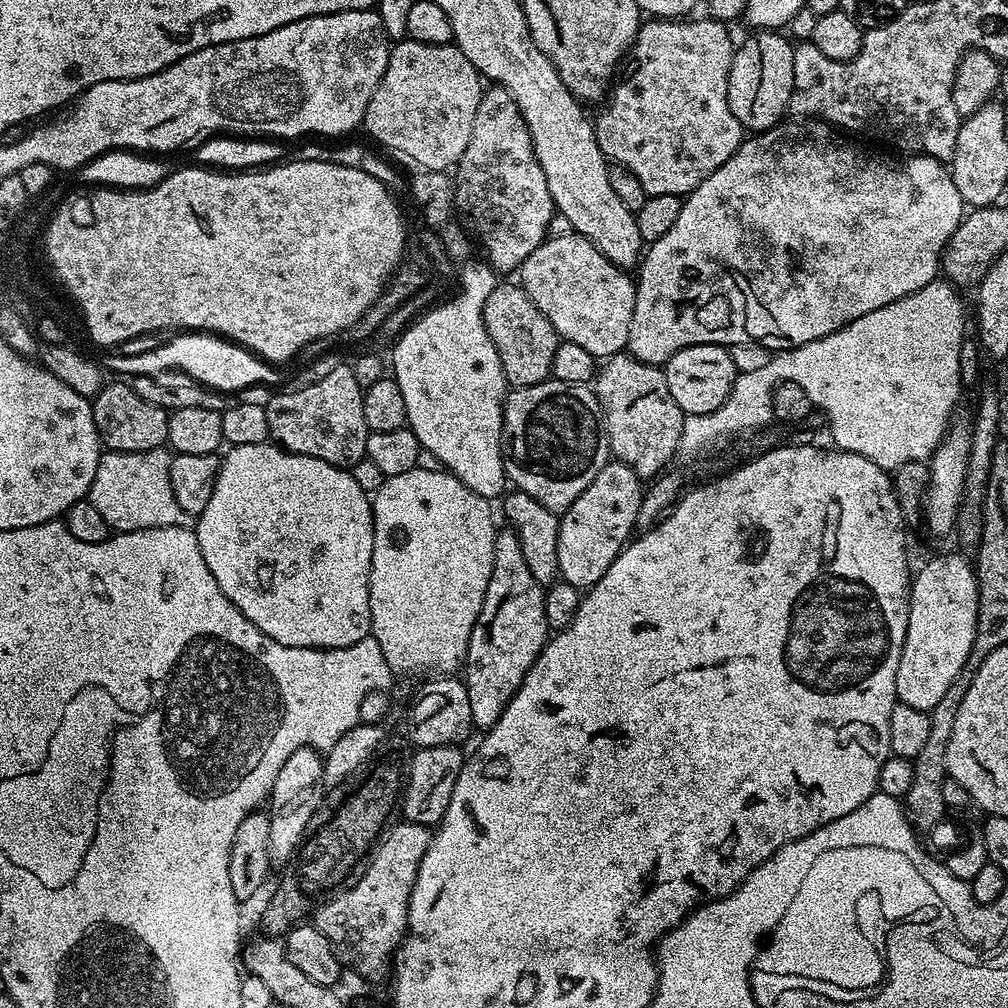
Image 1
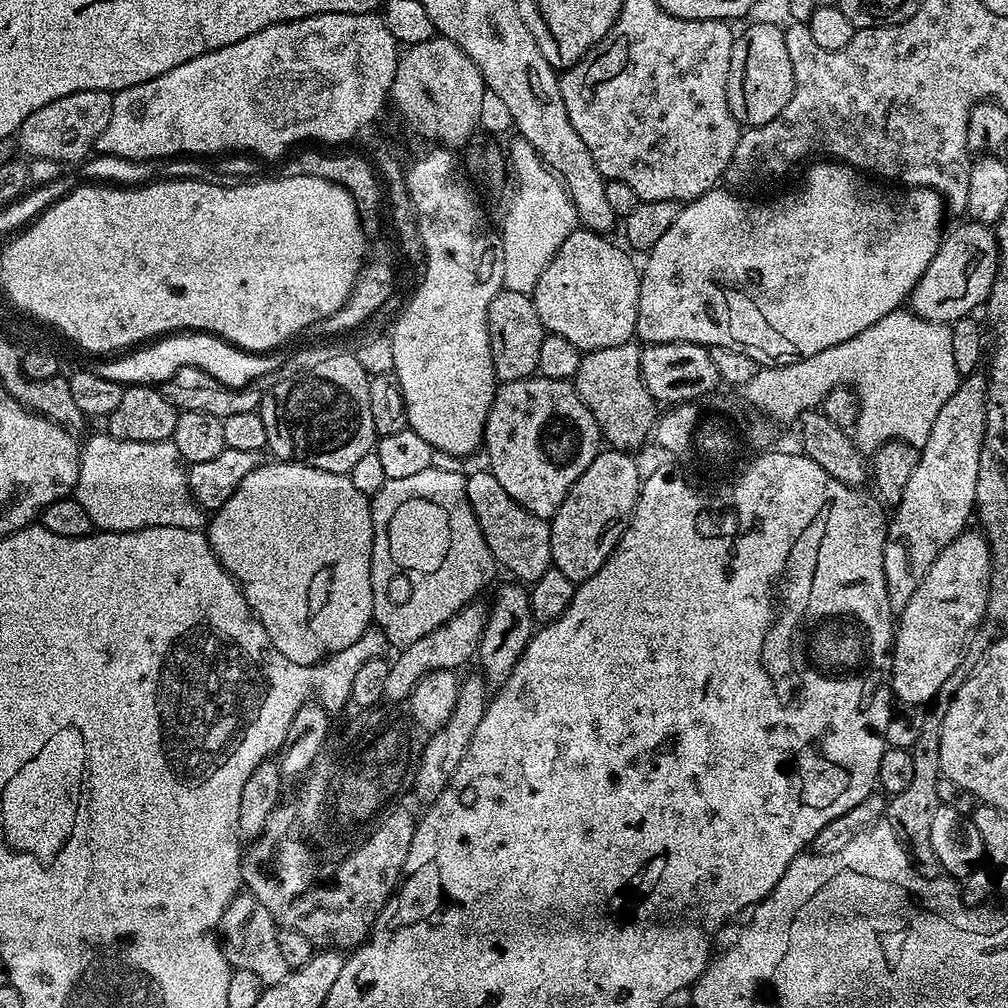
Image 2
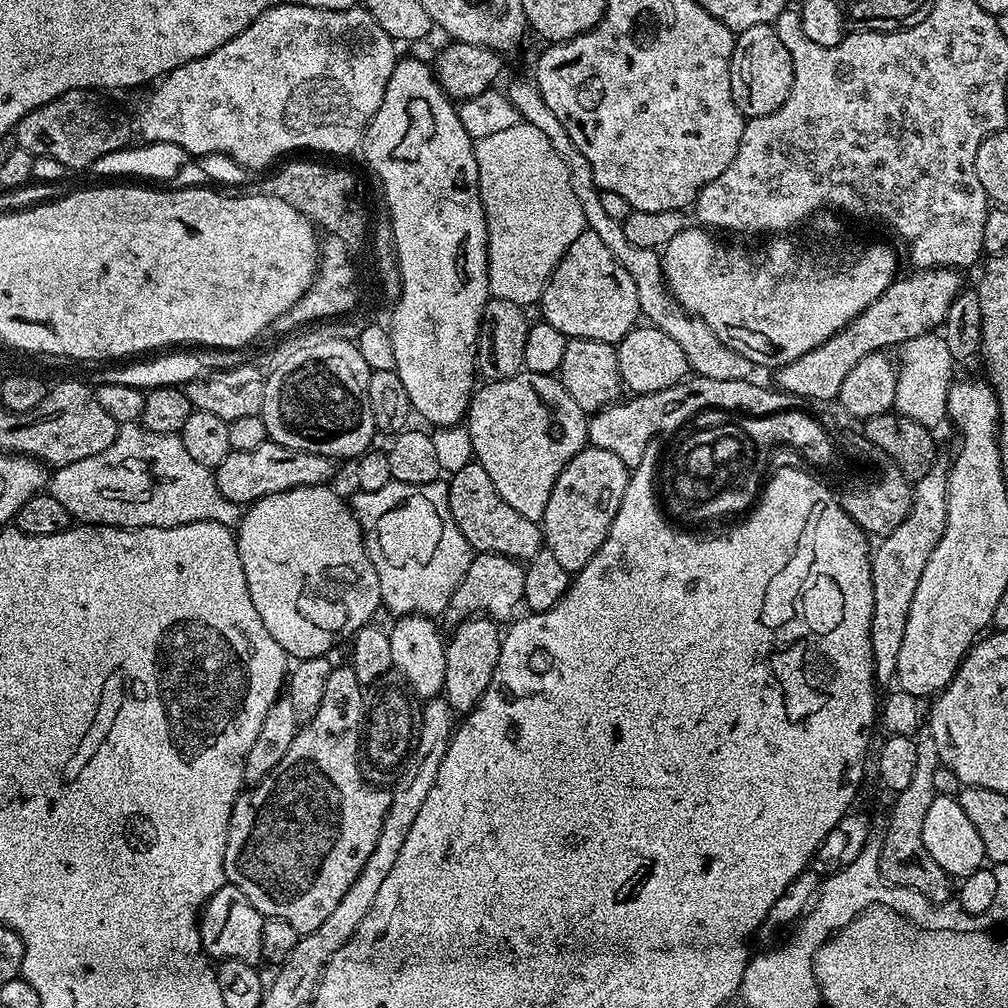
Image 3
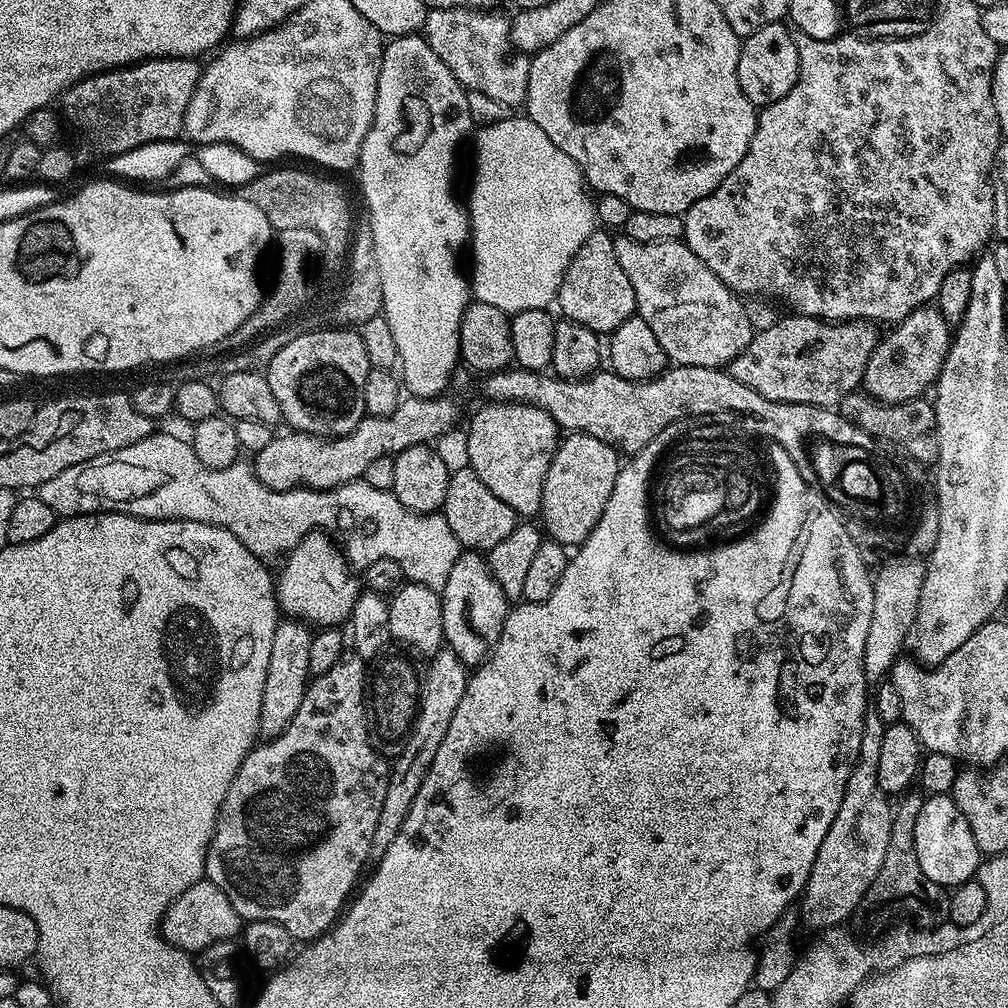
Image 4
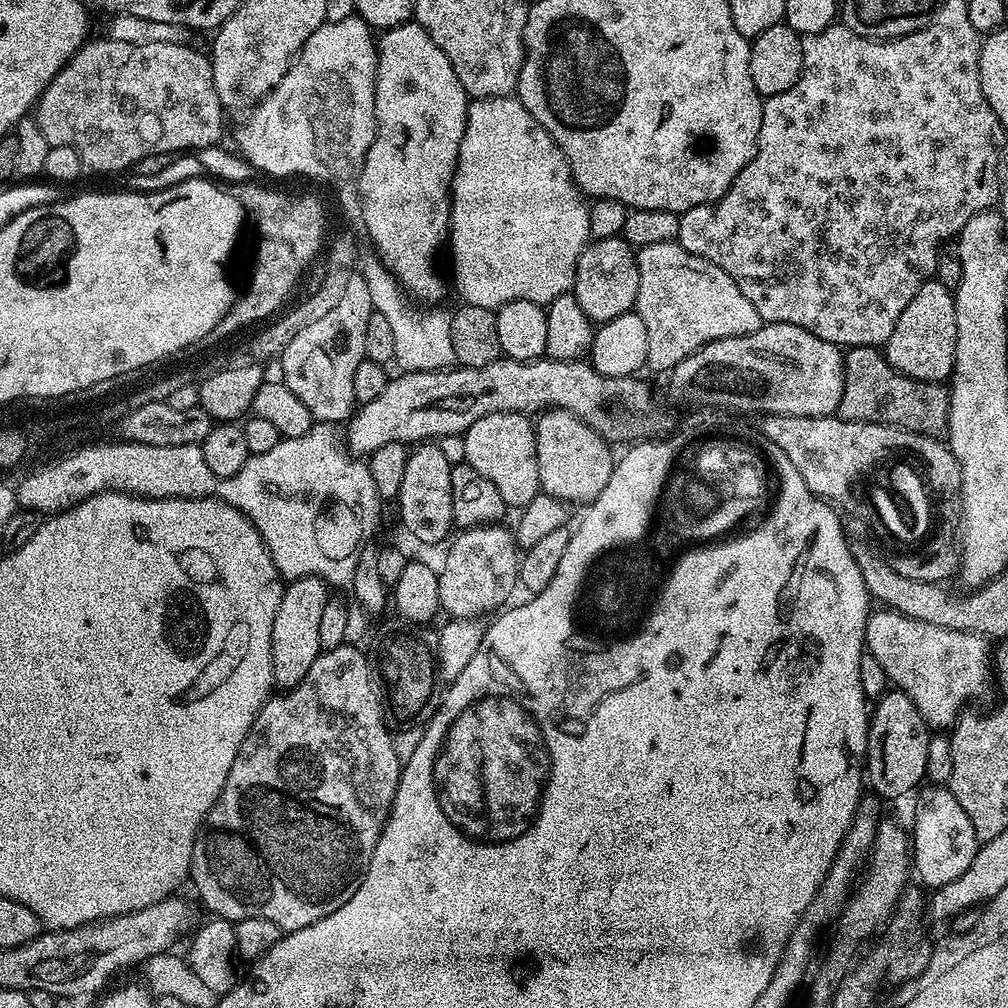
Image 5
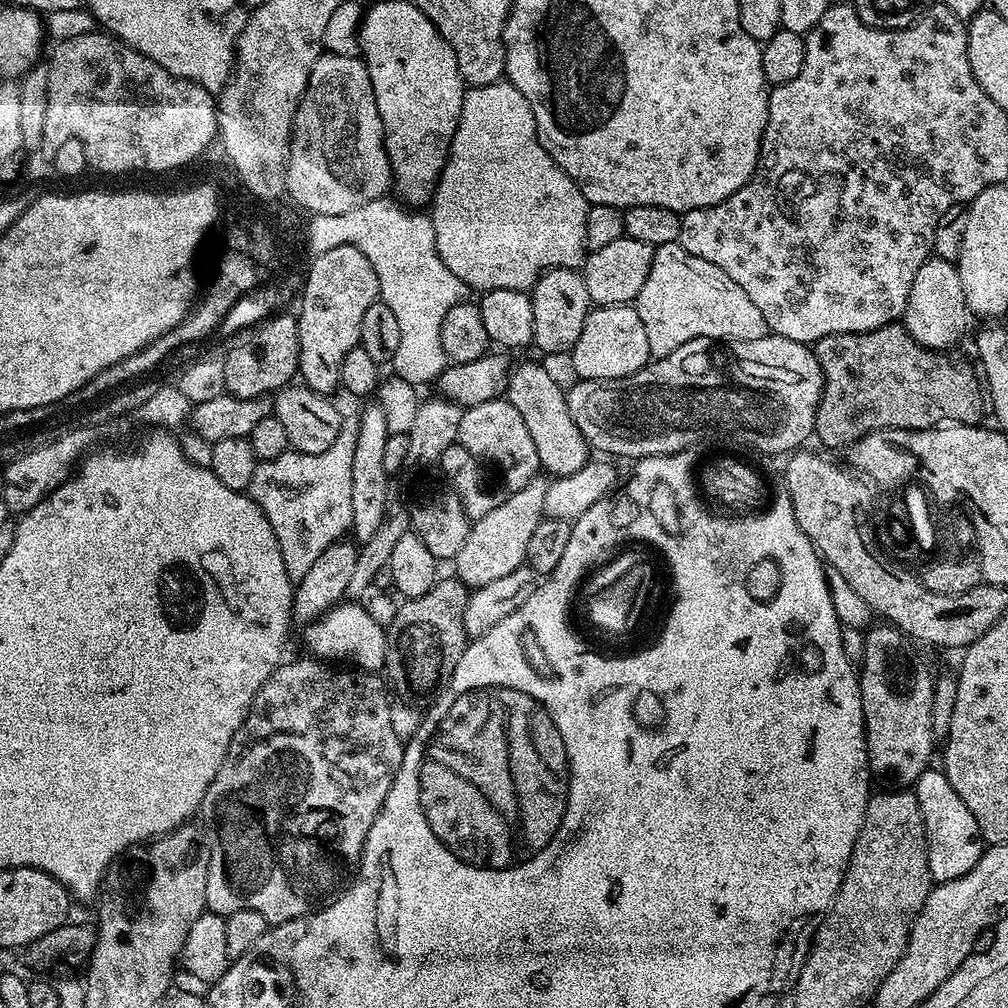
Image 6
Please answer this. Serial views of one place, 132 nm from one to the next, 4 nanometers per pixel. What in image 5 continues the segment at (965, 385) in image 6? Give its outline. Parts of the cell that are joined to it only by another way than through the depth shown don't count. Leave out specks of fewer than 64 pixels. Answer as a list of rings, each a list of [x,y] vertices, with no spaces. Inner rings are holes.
[[[879,347],[850,348],[844,352],[844,389],[840,399],[838,415],[841,420],[857,420],[863,424],[889,424],[917,432],[923,436],[939,437],[948,426],[948,388],[943,383],[931,384],[915,380],[890,366]]]

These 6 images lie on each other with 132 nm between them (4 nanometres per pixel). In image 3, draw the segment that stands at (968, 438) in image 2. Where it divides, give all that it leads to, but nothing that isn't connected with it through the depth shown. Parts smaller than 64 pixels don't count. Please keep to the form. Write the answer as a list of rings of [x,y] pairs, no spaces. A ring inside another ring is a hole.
[[[940,462],[915,481],[910,514],[871,553],[874,614],[870,622],[870,650],[874,654],[877,685],[891,685],[896,679],[898,653],[906,634],[906,618],[910,618],[910,602],[914,602],[914,590],[918,590],[918,578],[922,578],[922,570],[926,570],[926,562],[930,562],[930,554],[934,554],[934,546],[938,546],[946,530],[948,481],[948,468]]]

